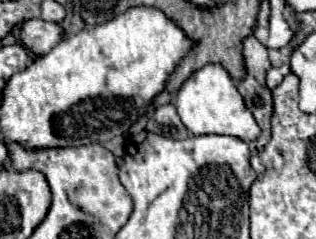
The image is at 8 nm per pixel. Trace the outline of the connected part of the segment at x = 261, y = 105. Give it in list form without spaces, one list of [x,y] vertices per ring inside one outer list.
[[[248,36],[244,40],[242,48],[244,58],[244,70],[246,76],[238,82],[238,92],[246,104],[246,108],[254,114],[258,126],[260,126],[260,138],[256,140],[256,148],[264,148],[270,140],[270,116],[272,116],[272,94],[266,86],[266,72],[270,70],[268,50],[262,46],[254,36]]]

